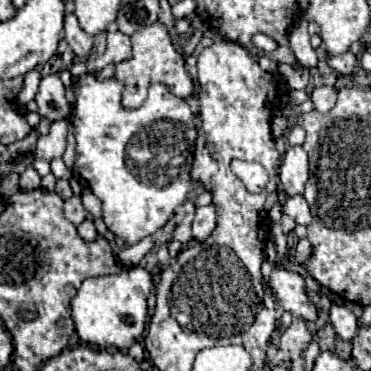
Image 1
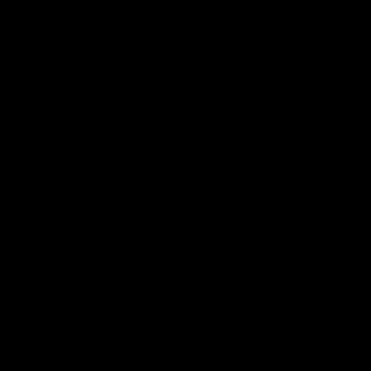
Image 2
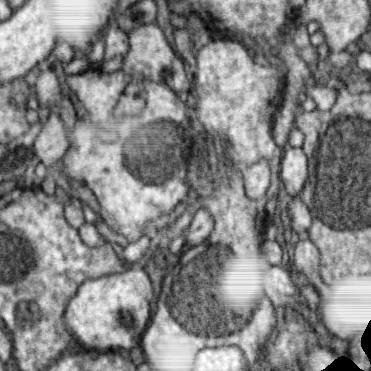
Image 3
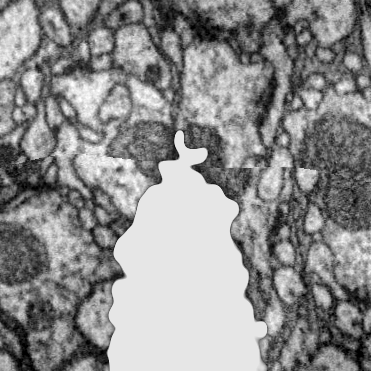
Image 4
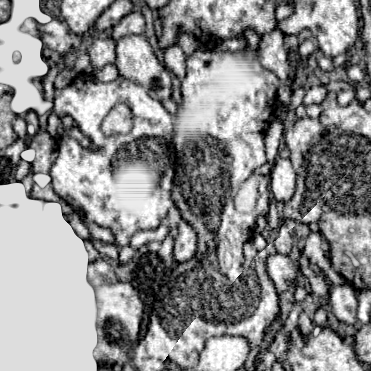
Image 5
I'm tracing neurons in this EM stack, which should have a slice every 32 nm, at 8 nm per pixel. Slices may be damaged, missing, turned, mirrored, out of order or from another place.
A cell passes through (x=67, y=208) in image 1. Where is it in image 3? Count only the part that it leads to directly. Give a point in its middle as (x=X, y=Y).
(x=74, y=215)

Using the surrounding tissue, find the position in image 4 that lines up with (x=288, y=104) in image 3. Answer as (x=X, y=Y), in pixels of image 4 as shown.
(x=275, y=104)

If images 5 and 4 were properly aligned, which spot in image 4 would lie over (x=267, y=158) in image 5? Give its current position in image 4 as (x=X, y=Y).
(x=264, y=146)

